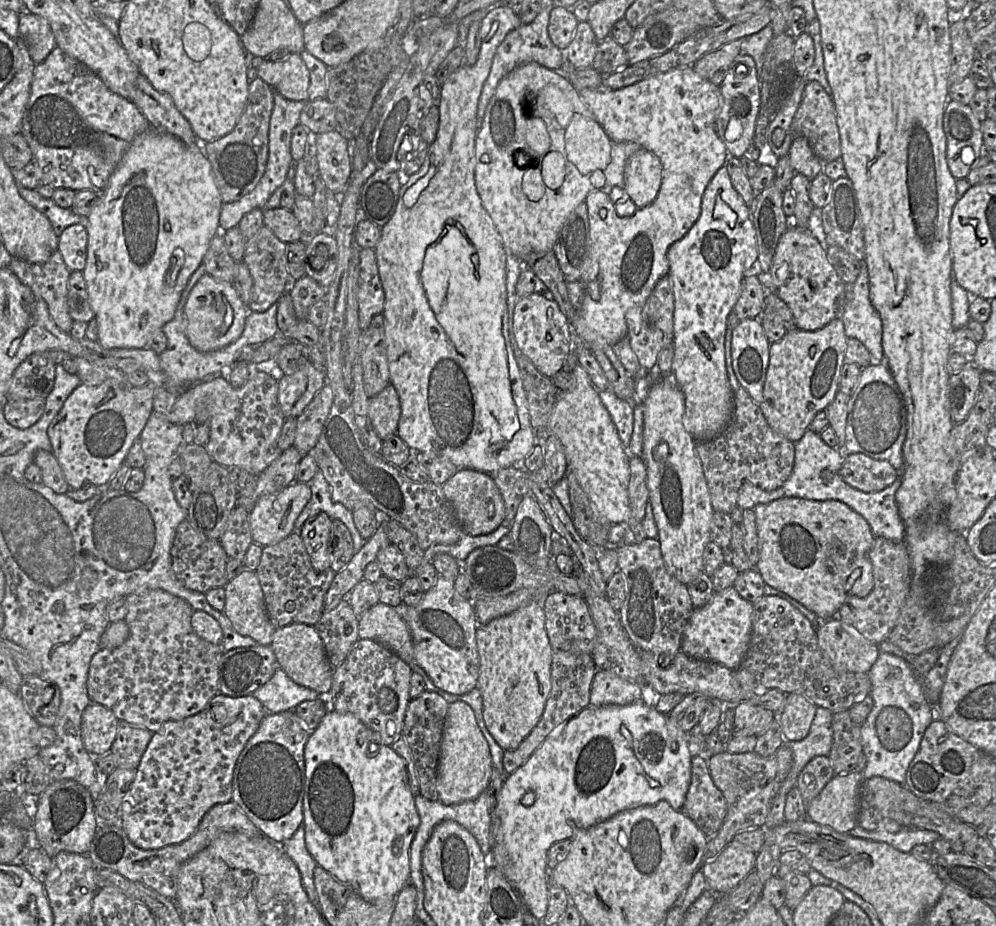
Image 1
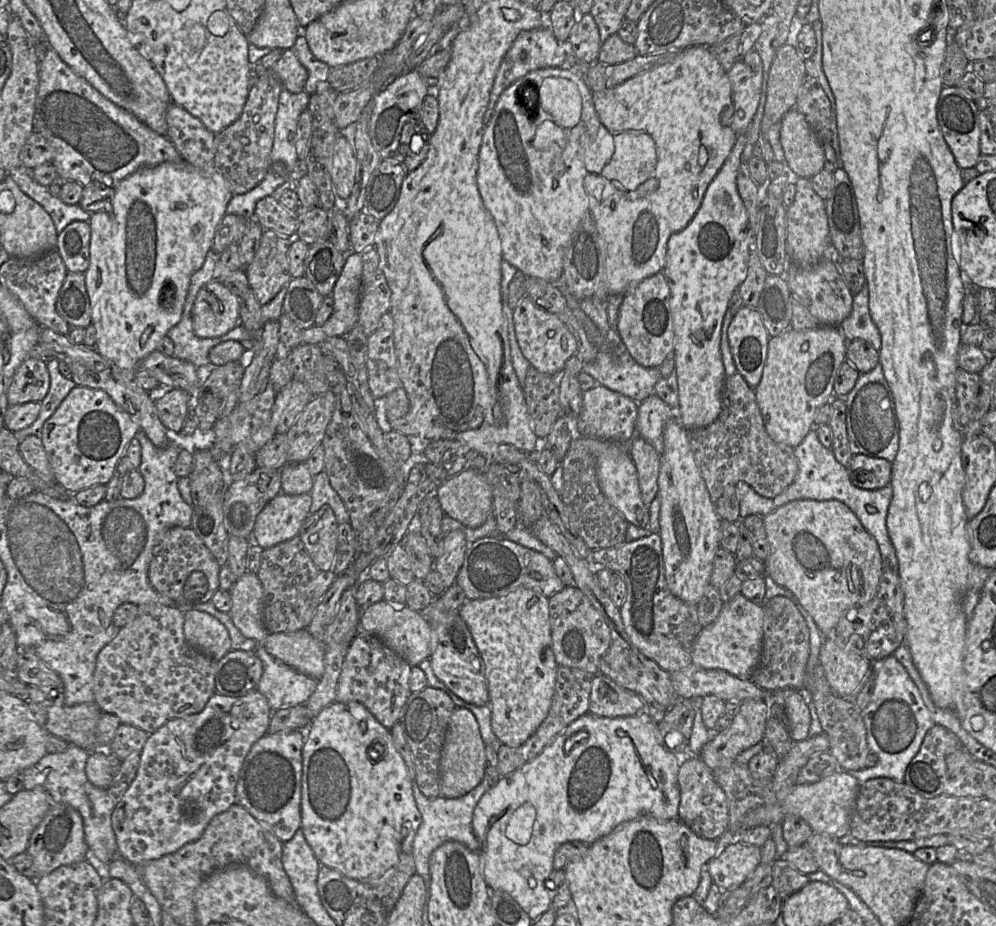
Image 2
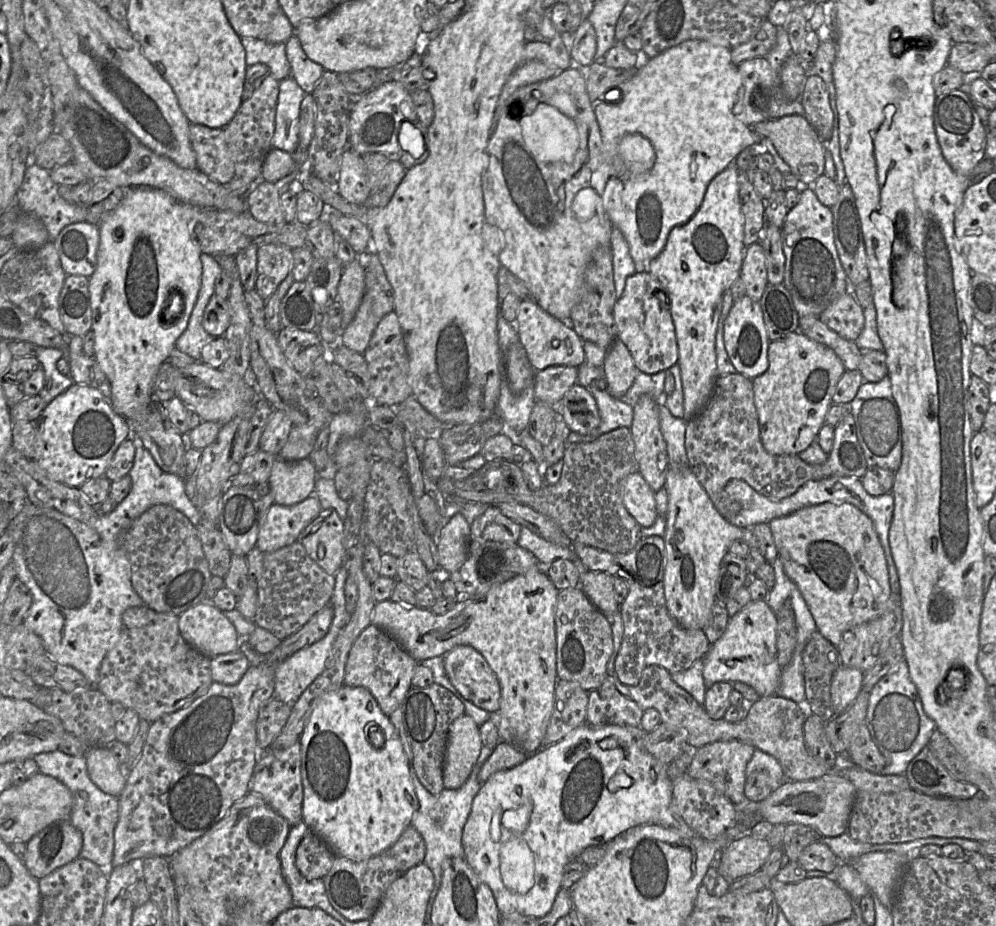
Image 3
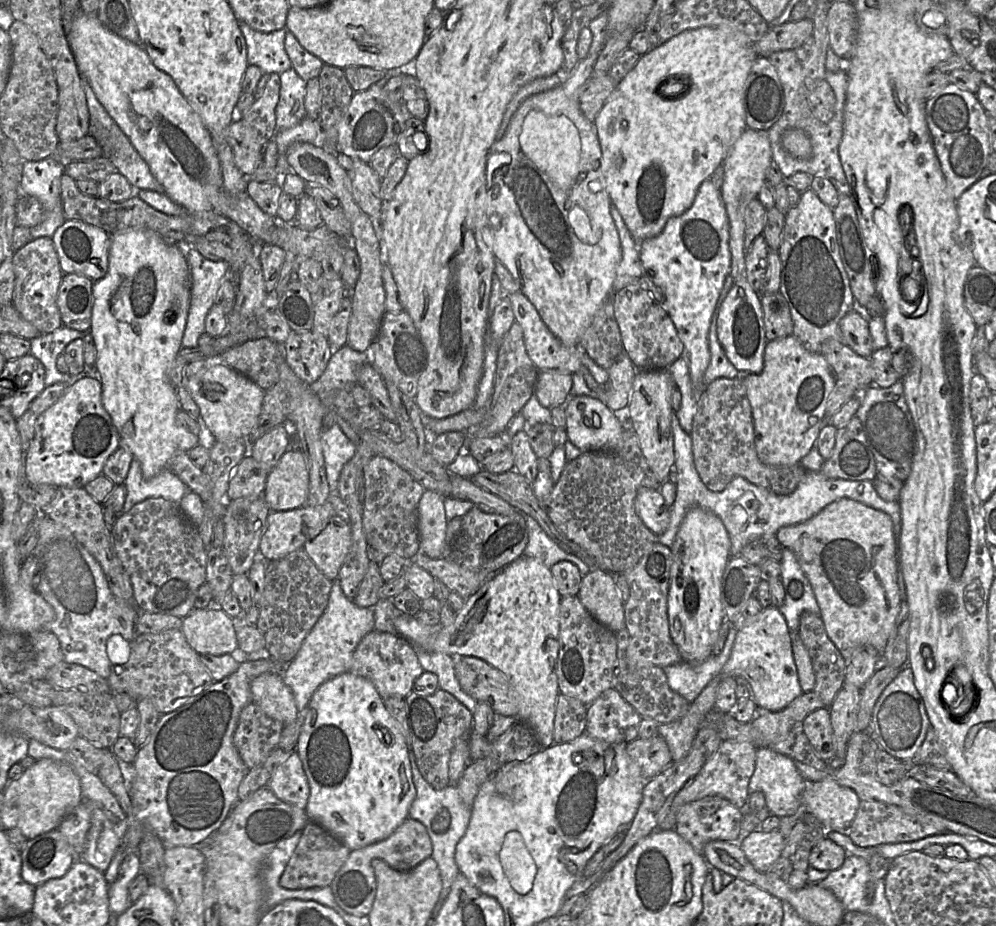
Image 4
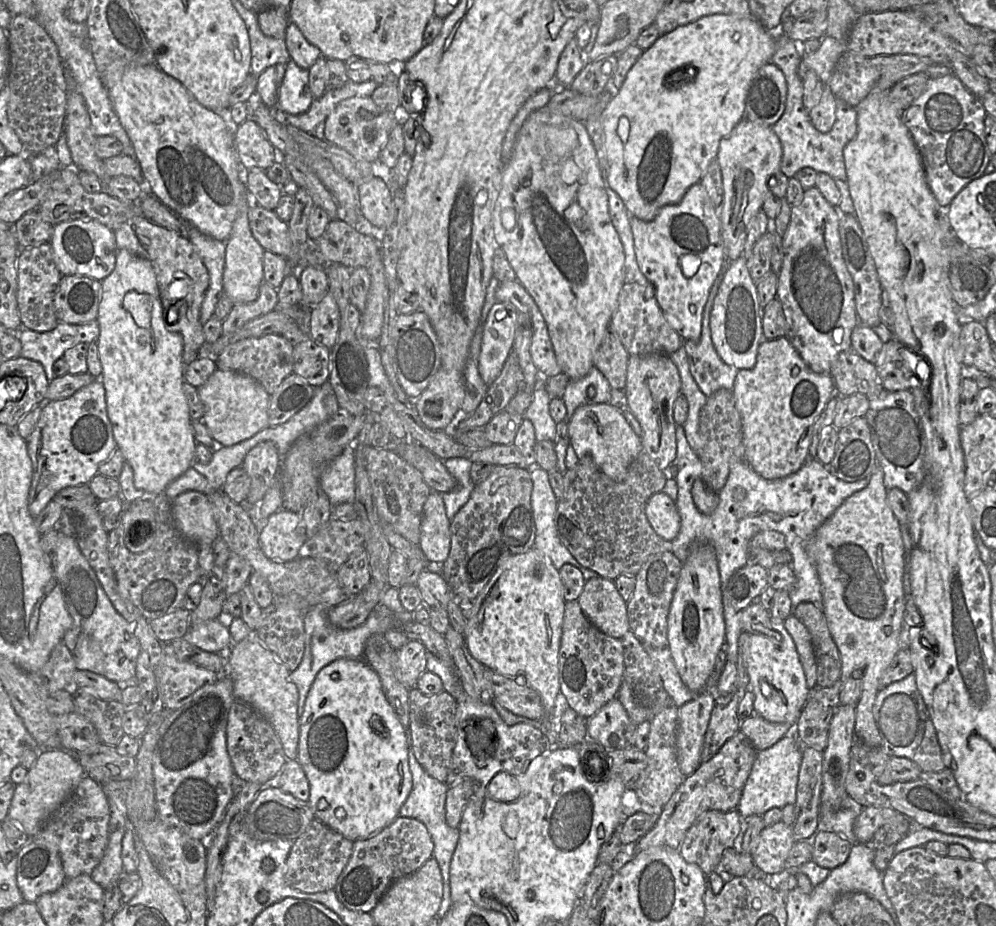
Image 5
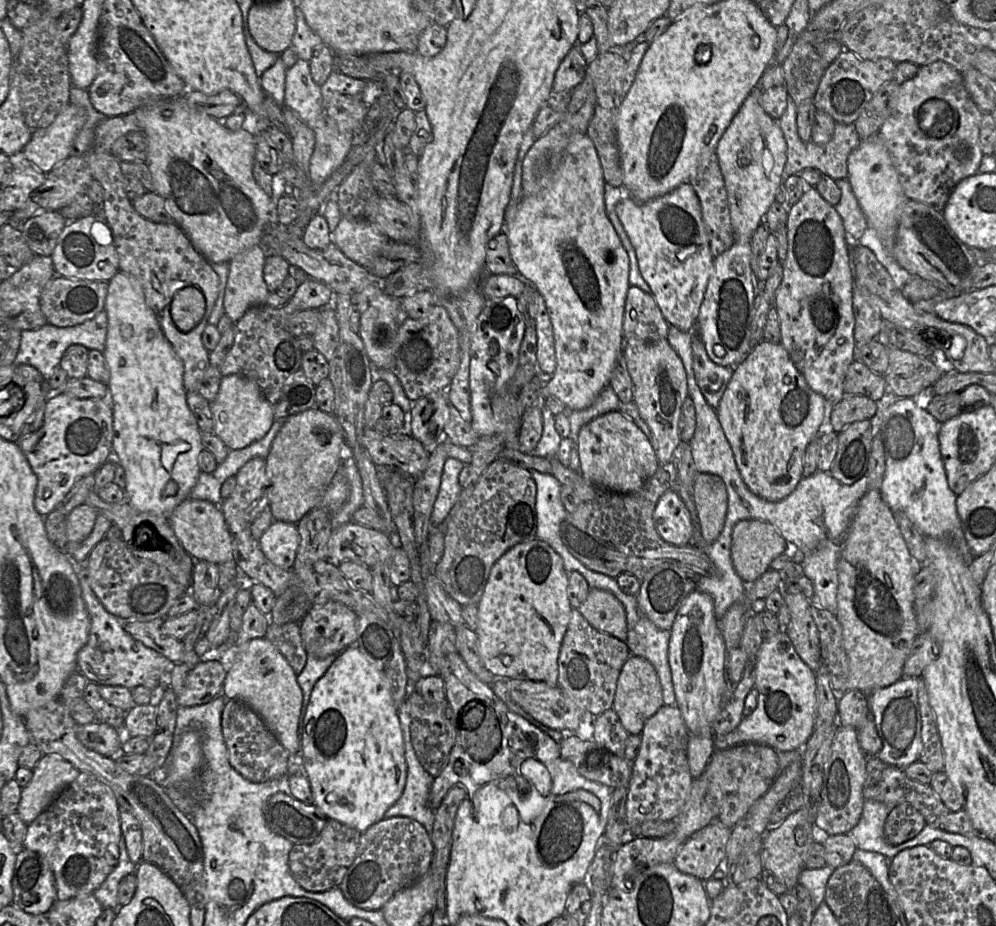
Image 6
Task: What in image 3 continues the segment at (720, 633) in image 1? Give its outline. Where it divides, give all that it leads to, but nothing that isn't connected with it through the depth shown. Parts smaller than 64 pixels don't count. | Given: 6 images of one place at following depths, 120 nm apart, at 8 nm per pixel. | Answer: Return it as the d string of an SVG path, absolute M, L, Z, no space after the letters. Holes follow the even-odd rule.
M751 601L738 613L729 618L724 634L715 643L710 645L706 655L703 657L703 676L706 688L721 681L734 683L737 681L750 685L761 697L775 695L783 668L777 658L777 617L766 601Z

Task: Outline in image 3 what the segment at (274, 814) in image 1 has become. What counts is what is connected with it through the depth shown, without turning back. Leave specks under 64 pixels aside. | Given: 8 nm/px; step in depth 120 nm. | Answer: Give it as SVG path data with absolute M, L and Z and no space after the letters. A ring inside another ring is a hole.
M300 741L295 742L286 749L273 749L272 747L268 747L259 750L259 756L250 781L249 791L260 795L290 826L294 826L303 820Z

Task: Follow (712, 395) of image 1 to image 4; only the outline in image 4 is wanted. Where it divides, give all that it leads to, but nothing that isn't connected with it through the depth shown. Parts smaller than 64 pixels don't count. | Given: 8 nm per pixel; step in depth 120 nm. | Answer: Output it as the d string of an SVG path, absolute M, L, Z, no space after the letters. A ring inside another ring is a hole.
M710 179L699 186L692 206L680 216L668 219L662 232L639 242L639 258L645 275L661 290L664 308L671 318L677 335L684 345L691 383L695 390L703 390L702 380L710 361L708 332L725 278L731 270L729 248L730 225L721 190Z

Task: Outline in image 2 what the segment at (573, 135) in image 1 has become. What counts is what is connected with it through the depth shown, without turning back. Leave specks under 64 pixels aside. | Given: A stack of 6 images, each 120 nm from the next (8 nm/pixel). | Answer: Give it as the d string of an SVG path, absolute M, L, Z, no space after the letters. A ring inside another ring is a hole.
M602 124L597 136L583 132L580 139L580 156L586 170L600 174L615 150L614 136Z

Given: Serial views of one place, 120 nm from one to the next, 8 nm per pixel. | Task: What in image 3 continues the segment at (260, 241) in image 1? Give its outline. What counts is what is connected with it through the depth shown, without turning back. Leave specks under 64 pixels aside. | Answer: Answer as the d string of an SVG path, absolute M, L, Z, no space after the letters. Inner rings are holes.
M264 244L257 250L256 292L266 301L291 272L292 249L280 244Z

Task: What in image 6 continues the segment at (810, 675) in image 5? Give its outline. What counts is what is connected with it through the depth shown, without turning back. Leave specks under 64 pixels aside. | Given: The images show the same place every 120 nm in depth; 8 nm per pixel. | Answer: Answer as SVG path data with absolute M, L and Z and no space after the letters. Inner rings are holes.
M783 593L783 603L790 613L786 634L799 657L816 672L821 666L820 641L818 629L810 613L811 603L799 593Z

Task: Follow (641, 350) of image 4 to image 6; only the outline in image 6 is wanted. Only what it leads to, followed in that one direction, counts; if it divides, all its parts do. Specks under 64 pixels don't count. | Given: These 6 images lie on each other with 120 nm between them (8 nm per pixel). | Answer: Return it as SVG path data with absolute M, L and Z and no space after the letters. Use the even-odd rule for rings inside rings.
M636 286L628 287L622 323L624 339L635 338L645 342L667 339L669 326L652 294L646 293Z

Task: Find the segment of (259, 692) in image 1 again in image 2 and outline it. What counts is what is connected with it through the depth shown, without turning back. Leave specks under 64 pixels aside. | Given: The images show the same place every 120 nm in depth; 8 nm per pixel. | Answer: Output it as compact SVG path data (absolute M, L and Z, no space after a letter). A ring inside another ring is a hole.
M258 643L254 653L263 664L263 674L257 690L263 694L274 712L299 704L305 704L316 689L315 679L286 665Z

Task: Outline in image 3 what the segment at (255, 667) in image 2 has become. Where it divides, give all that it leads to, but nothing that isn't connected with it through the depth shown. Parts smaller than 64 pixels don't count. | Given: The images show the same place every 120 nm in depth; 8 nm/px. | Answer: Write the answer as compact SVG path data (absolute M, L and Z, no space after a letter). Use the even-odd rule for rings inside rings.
M239 649L210 659L213 681L225 685L237 684L249 667L247 657Z

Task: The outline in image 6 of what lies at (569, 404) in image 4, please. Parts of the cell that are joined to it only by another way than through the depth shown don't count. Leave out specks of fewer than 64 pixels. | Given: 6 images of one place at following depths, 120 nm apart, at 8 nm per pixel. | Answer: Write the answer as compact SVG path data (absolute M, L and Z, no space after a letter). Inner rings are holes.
M619 410L598 416L581 427L577 451L579 473L589 484L619 494L640 490L660 464L645 434Z

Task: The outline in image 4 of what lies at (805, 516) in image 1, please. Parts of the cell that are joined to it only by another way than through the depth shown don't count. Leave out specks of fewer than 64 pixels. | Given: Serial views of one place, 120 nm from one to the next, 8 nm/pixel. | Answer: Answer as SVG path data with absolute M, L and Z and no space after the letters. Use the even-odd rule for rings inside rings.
M840 498L807 521L781 527L776 537L784 548L788 548L796 556L812 586L827 635L845 661L850 661L864 649L873 649L881 654L887 645L901 605L897 582L898 544L891 517L861 502Z

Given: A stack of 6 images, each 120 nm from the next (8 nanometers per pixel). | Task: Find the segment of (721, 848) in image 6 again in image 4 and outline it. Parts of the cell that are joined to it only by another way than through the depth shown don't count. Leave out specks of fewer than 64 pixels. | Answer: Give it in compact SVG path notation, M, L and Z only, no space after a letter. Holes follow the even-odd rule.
M708 796L700 800L689 802L682 806L676 817L675 830L692 845L697 853L702 853L704 846L710 841L737 841L740 836L740 825L743 810L725 798Z

